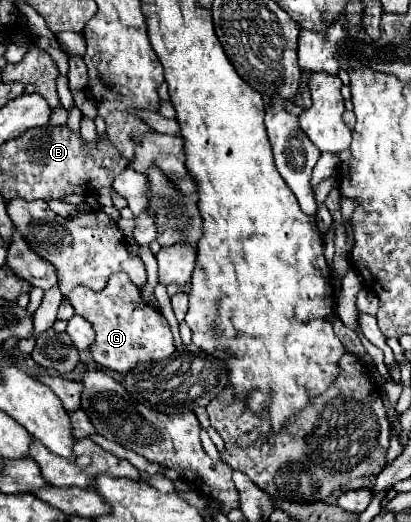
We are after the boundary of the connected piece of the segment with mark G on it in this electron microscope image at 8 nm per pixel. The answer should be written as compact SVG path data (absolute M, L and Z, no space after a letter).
M116 273L110 277L106 289L94 293L88 287L76 287L68 301L80 317L84 317L96 331L96 341L90 345L94 361L118 373L128 373L140 361L160 361L168 359L176 347L172 341L172 331L168 321L152 311L150 307L140 307L140 289L128 279L128 275Z

